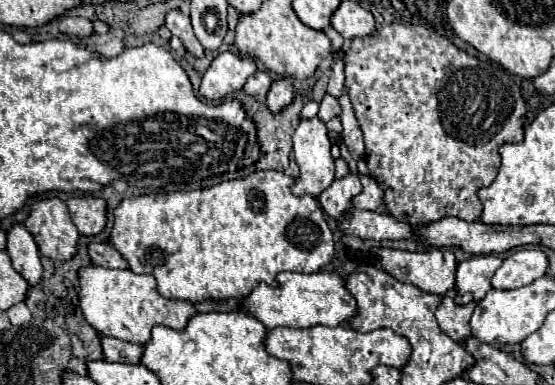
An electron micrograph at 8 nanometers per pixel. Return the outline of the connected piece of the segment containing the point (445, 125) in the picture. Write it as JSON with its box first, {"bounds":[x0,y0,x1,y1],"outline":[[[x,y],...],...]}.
{"bounds":[344,24,526,226],"outline":[[[386,24],[376,34],[352,40],[350,50],[346,52],[346,82],[344,82],[344,86],[348,88],[356,118],[358,118],[360,128],[364,132],[366,164],[370,168],[370,174],[378,180],[380,188],[384,190],[384,202],[396,220],[408,222],[412,226],[424,226],[424,224],[434,224],[434,222],[448,218],[448,216],[456,216],[456,218],[466,220],[466,222],[474,222],[482,216],[482,204],[478,198],[478,190],[492,184],[492,180],[498,176],[498,170],[500,170],[500,152],[498,150],[500,150],[500,146],[506,142],[522,142],[524,140],[526,104],[524,104],[524,98],[522,98],[520,88],[514,82],[512,74],[504,72],[502,66],[498,66],[490,60],[482,60],[482,58],[466,54],[464,50],[456,48],[446,36],[440,36],[430,26]]]}

